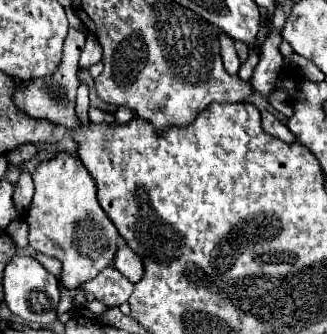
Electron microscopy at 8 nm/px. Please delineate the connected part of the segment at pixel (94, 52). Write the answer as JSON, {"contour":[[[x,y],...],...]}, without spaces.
{"contour":[[[88,34],[86,46],[84,46],[84,52],[82,52],[82,56],[80,56],[78,66],[80,66],[82,70],[86,70],[86,68],[90,68],[92,64],[100,62],[100,58],[102,58],[102,48],[100,48],[98,40],[96,40],[92,34]]]}

